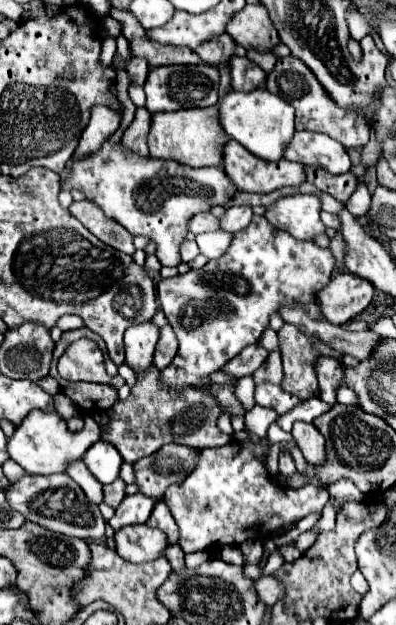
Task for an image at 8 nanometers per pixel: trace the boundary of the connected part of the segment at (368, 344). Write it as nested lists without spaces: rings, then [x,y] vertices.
[[[282,308],[280,316],[284,318],[284,322],[298,326],[298,330],[306,332],[308,336],[316,336],[316,338],[324,340],[324,344],[328,344],[330,348],[334,348],[342,354],[354,356],[356,360],[368,358],[380,340],[380,336],[372,330],[346,332],[340,326],[330,324],[328,320],[312,320],[300,308]]]

